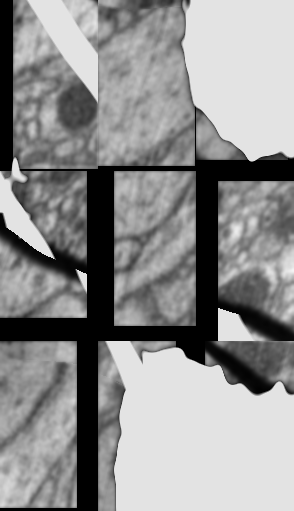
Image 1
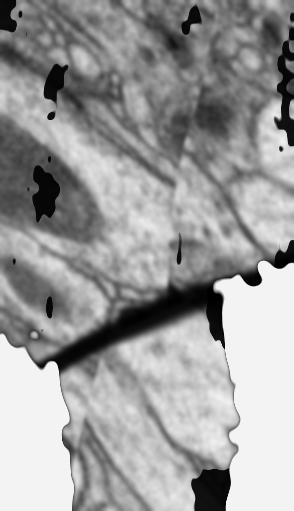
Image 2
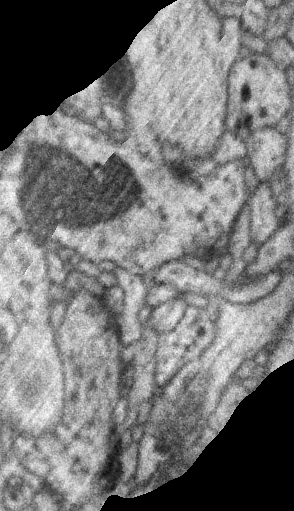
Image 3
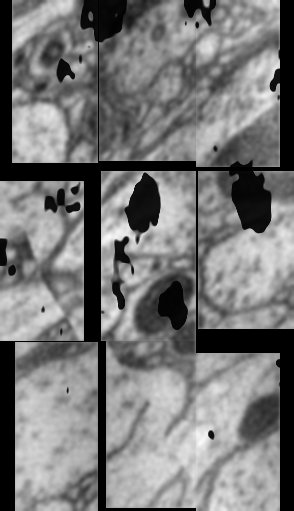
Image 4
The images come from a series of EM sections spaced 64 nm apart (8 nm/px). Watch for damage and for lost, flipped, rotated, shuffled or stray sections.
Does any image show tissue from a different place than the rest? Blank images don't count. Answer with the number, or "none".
3

